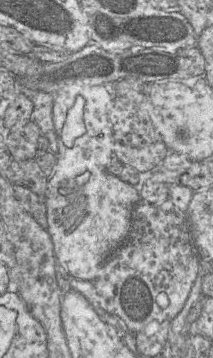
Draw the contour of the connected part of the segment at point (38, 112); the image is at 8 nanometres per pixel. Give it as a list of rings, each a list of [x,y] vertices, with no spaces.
[[[31,91],[34,104],[32,119],[39,126],[42,135],[49,141],[49,150],[58,153],[58,137],[53,123],[54,94],[43,91]]]

